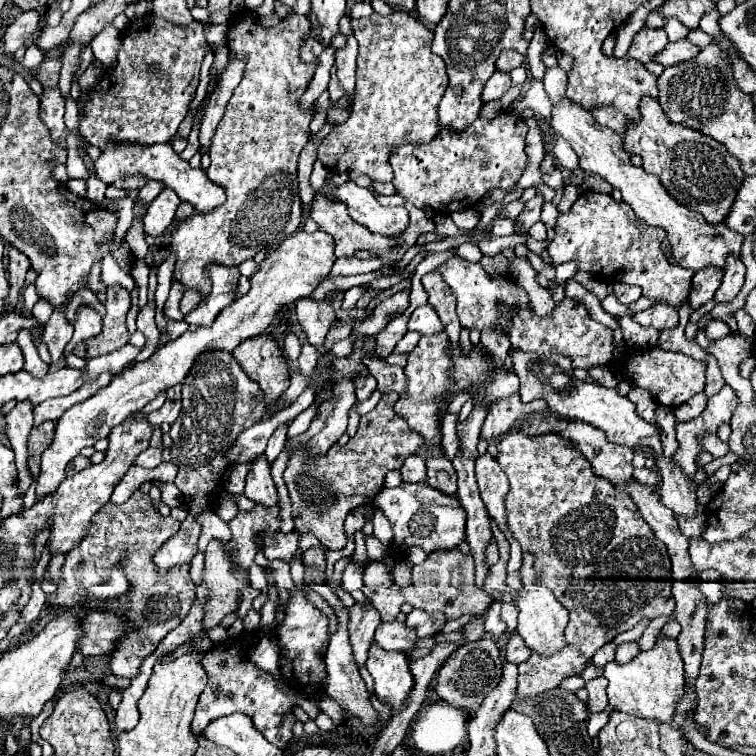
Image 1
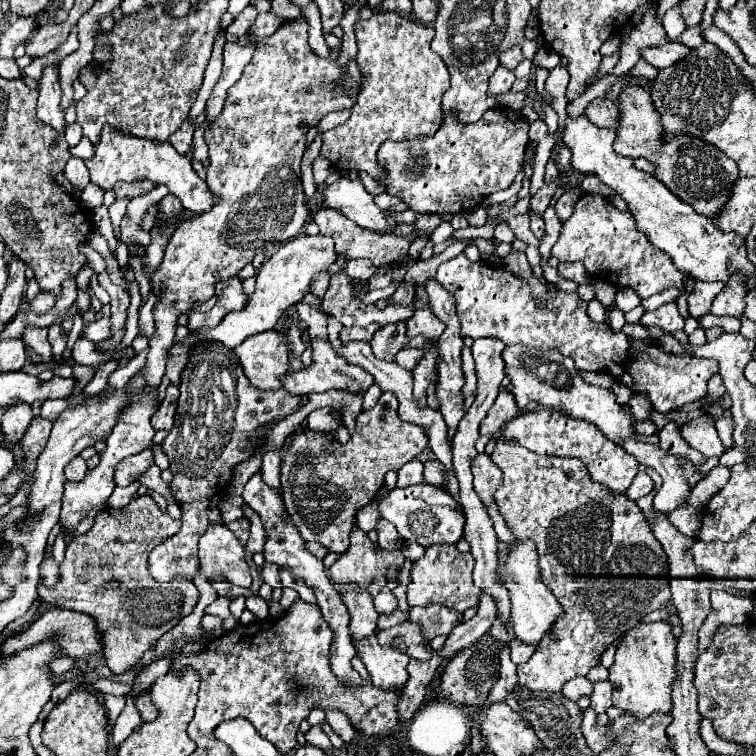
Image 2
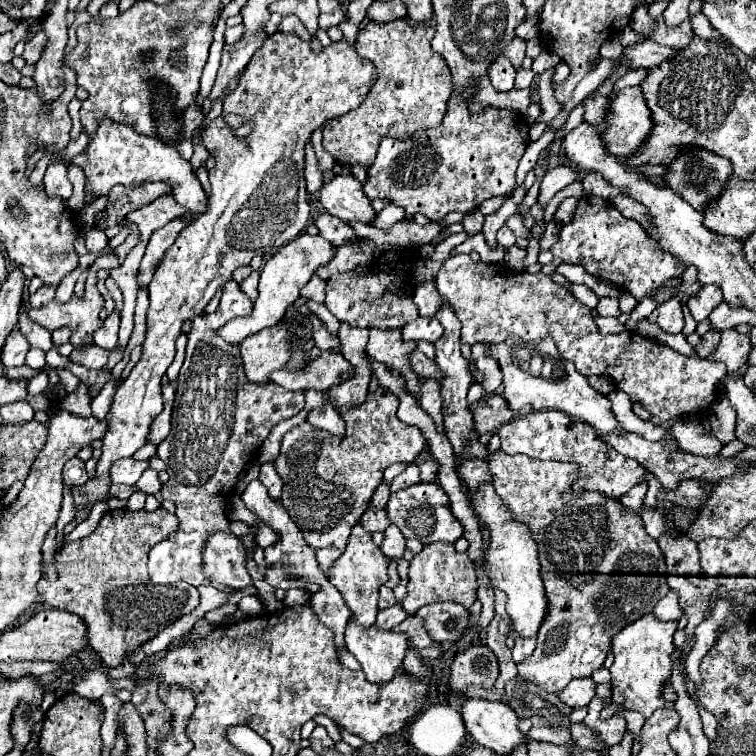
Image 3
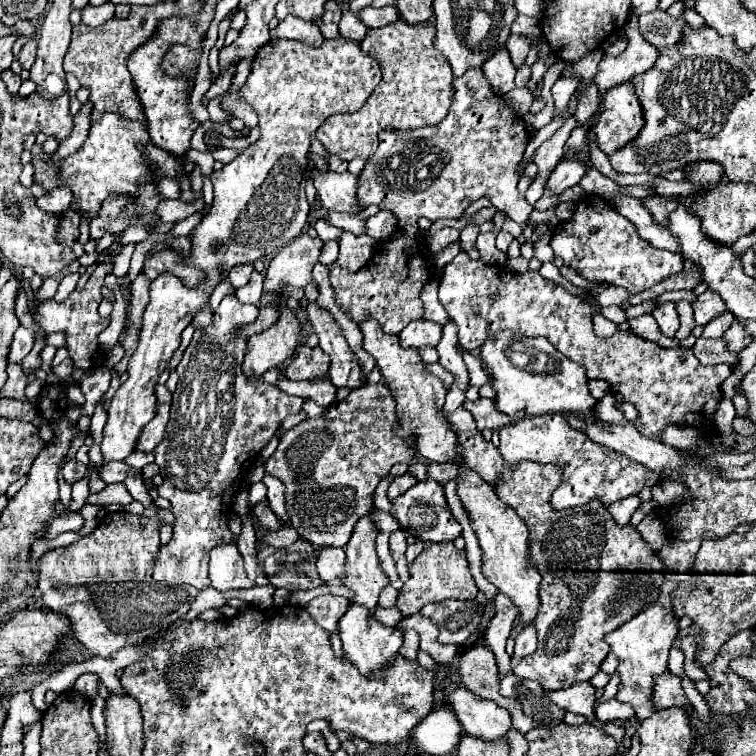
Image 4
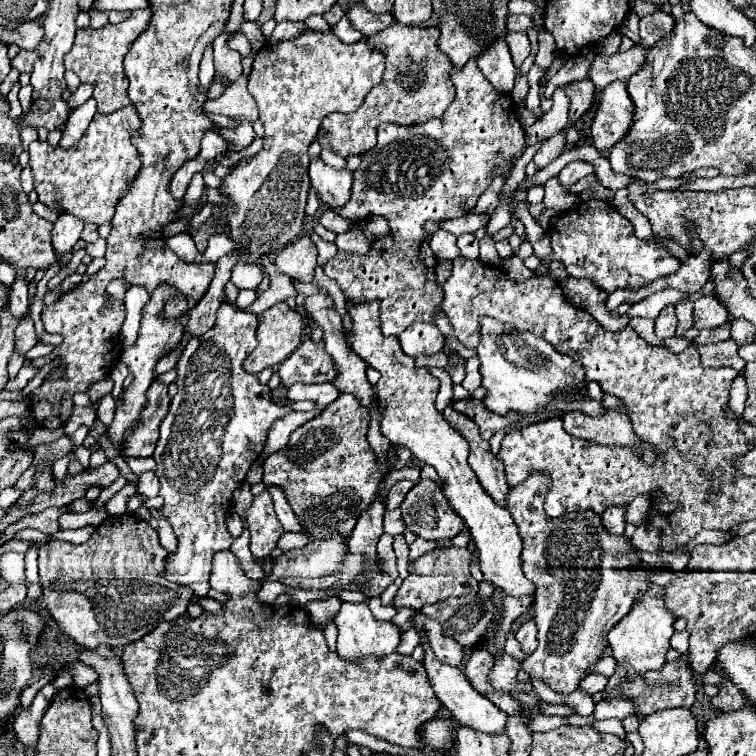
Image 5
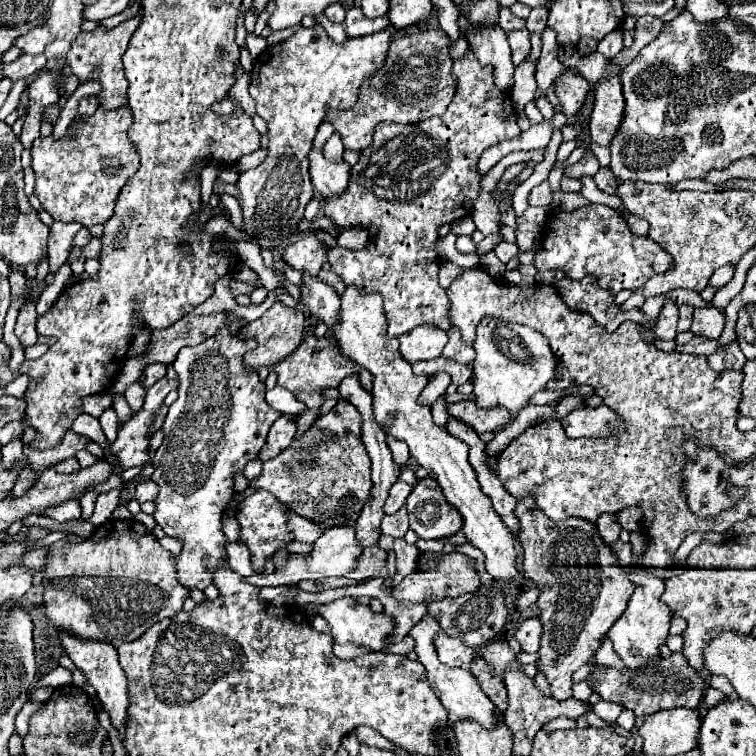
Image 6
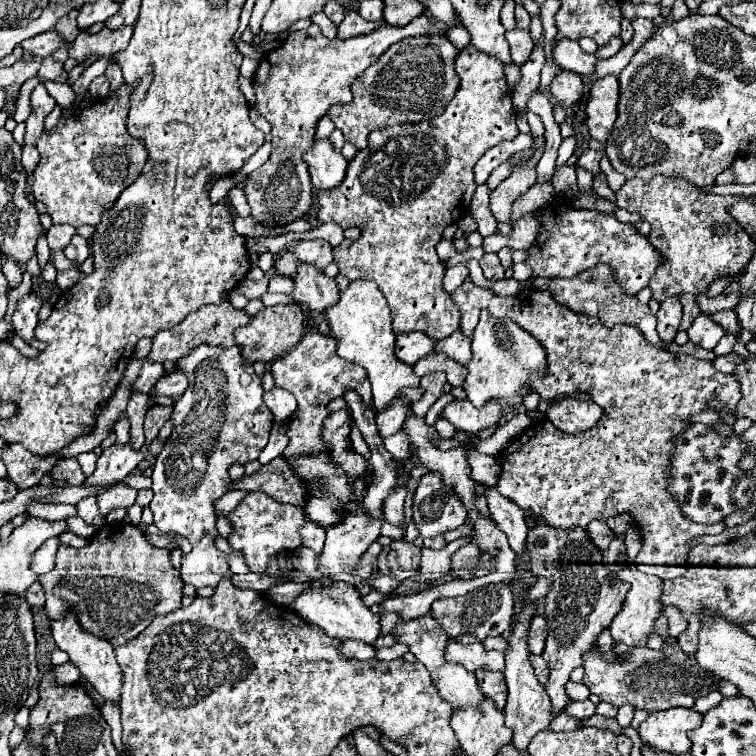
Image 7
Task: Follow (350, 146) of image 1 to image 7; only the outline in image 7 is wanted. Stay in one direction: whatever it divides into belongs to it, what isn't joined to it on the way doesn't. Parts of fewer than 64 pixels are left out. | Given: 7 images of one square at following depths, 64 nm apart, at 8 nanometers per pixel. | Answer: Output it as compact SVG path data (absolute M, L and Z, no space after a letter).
M446 34L404 38L392 44L374 66L364 70L354 80L354 100L344 106L332 106L328 110L328 116L332 118L336 128L344 132L344 138L360 150L364 148L364 144L368 144L368 134L374 128L406 122L414 124L422 122L430 114L442 114L460 82L454 70L456 56L458 48L446 38Z

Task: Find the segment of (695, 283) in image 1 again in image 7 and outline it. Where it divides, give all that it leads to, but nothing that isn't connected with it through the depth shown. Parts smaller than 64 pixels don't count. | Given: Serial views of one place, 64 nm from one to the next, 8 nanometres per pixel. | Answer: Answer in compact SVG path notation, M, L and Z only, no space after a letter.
M700 314L688 328L690 340L708 350L712 350L716 346L716 342L722 338L722 334L724 334L724 328L720 328L720 324L716 324L708 314Z

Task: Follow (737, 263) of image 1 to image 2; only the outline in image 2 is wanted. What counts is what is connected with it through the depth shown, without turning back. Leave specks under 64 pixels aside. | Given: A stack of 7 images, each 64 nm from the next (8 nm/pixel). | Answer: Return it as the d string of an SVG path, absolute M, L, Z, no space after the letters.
M736 272L732 274L732 280L724 284L722 292L714 298L710 312L712 314L730 314L730 316L740 316L744 312L744 296L746 296L746 286L742 282L742 276Z

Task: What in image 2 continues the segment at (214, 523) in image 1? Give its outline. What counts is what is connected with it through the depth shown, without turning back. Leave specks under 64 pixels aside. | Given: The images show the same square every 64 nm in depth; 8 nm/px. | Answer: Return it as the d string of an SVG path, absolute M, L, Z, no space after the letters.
M210 524L204 536L200 538L200 568L208 578L224 576L232 584L243 588L249 588L252 584L249 566L244 560L244 548L226 524Z

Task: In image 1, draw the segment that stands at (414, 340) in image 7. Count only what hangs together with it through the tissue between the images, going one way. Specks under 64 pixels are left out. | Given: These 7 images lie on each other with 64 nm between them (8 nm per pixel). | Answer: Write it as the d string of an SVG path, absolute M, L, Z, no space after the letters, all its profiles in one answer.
M424 304L412 312L408 320L408 330L416 330L422 336L434 336L434 334L440 334L444 326L436 316L436 310L430 304Z

